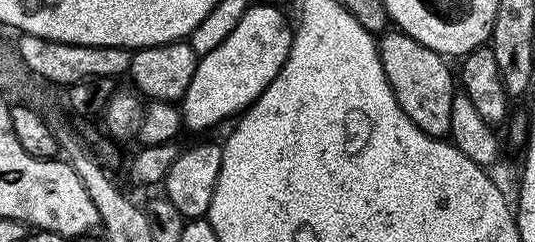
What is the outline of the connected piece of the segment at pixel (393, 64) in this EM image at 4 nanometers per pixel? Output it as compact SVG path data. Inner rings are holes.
M394 29L385 32L377 42L385 76L397 103L414 125L425 135L447 138L452 123L452 101L456 94L456 79L447 65L445 56L420 45L414 38Z

